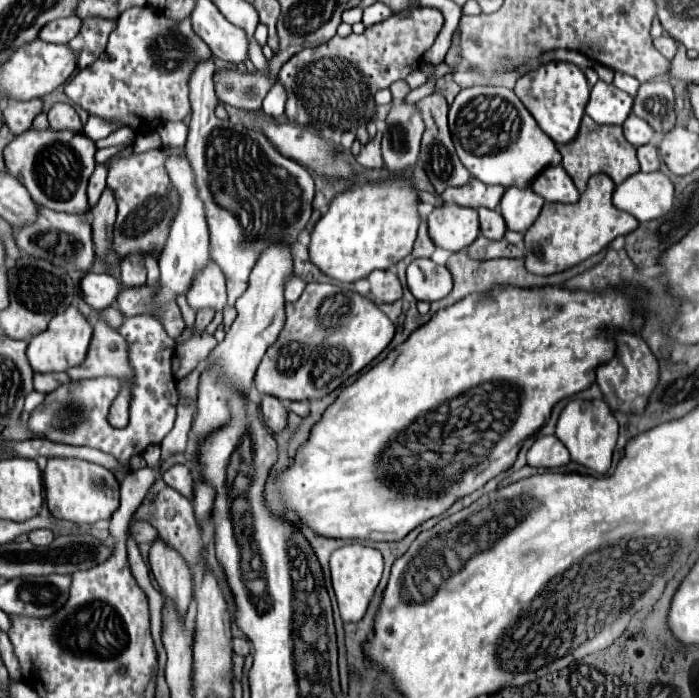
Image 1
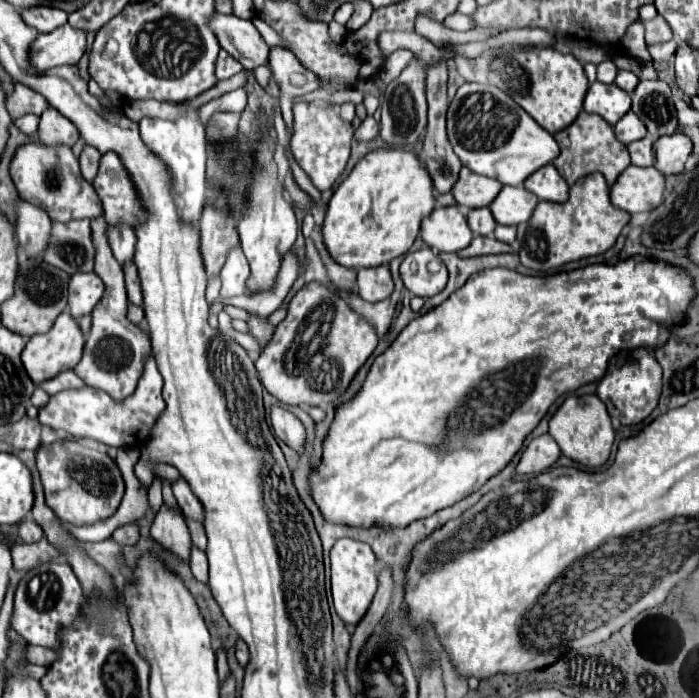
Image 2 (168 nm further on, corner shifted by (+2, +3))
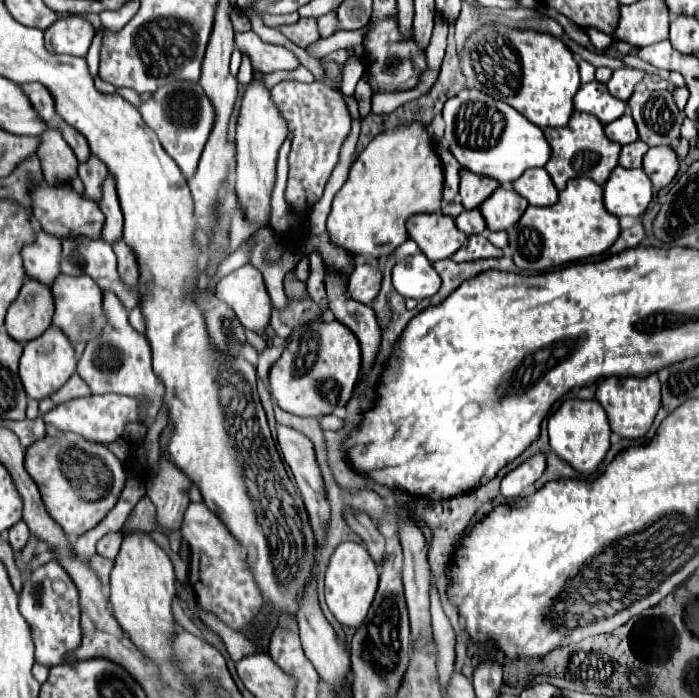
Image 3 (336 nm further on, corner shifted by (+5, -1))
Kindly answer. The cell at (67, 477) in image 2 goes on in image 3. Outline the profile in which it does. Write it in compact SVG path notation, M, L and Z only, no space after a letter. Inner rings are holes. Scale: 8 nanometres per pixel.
M44 438L28 446L24 464L40 488L48 514L70 538L94 528L116 506L126 482L122 462L104 444Z

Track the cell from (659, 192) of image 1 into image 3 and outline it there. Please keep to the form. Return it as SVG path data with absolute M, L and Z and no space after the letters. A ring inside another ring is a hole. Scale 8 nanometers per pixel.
M616 166L604 184L606 210L618 218L642 216L652 200L652 182L642 168L626 170Z

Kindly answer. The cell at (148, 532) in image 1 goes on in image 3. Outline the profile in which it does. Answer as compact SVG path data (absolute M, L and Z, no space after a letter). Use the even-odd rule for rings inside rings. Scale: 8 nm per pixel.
M108 532L108 536L102 536L96 544L96 552L104 558L116 558L116 552L120 550L122 544L122 534L120 532Z

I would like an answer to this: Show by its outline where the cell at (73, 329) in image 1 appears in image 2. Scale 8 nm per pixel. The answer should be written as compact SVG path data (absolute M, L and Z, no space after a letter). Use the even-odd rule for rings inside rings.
M61 312L61 316L55 320L55 324L51 326L49 332L45 334L35 334L33 338L29 338L27 346L23 348L23 354L21 354L21 360L23 360L23 366L29 374L29 378L39 384L43 380L49 380L53 376L57 376L59 372L63 370L71 370L77 366L77 362L81 360L81 354L83 354L83 346L85 346L85 338L83 338L83 332L77 324L75 318L69 316L69 312Z

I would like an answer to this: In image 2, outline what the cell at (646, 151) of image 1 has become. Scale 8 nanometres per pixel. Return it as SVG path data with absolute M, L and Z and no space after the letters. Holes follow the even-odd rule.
M641 138L637 142L631 142L629 146L631 154L631 164L635 166L653 166L655 156L653 156L653 142L649 138Z

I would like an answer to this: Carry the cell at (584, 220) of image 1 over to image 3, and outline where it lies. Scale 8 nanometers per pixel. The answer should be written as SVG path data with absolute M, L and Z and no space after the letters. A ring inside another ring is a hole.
M590 178L568 180L568 186L558 194L558 202L554 206L528 206L524 216L508 228L512 260L520 270L528 272L544 272L552 266L602 254L616 242L618 234L618 218L606 212L602 188Z

